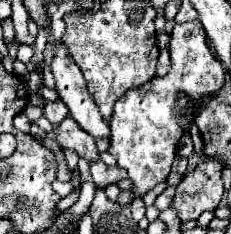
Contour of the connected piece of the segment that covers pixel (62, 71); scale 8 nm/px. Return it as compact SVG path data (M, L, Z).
M54 42L54 52L56 56L52 62L52 74L56 78L58 96L68 106L70 116L92 138L110 138L110 126L100 116L100 110L96 108L96 102L86 88L82 72L76 68L76 64L72 64L72 58L68 52L64 52L60 42Z

